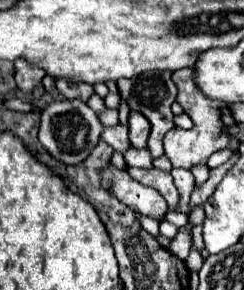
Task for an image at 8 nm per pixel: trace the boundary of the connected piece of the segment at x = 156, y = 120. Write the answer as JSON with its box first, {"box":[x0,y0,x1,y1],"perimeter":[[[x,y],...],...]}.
{"box":[116,71,176,159],"perimeter":[[[170,71],[144,73],[144,75],[134,77],[134,79],[118,79],[116,85],[118,85],[120,99],[124,99],[132,111],[142,113],[142,115],[150,121],[150,125],[152,125],[152,131],[150,131],[150,137],[148,137],[148,151],[150,151],[152,159],[162,157],[162,155],[164,155],[162,137],[164,137],[164,133],[166,133],[168,129],[174,127],[174,121],[172,121],[174,115],[172,115],[172,111],[170,111],[170,105],[172,105],[174,99],[176,99],[176,85],[174,85],[174,81],[172,81],[172,73],[170,73]]]}

